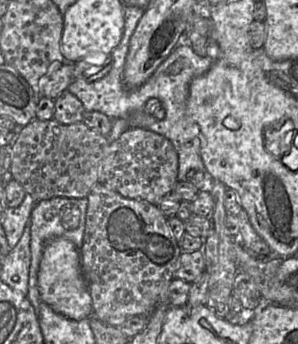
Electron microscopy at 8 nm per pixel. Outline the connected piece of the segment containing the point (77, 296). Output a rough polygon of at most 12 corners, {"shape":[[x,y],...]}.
{"shape":[[65,238],[45,245],[42,302],[69,319],[93,314],[80,250]]}

